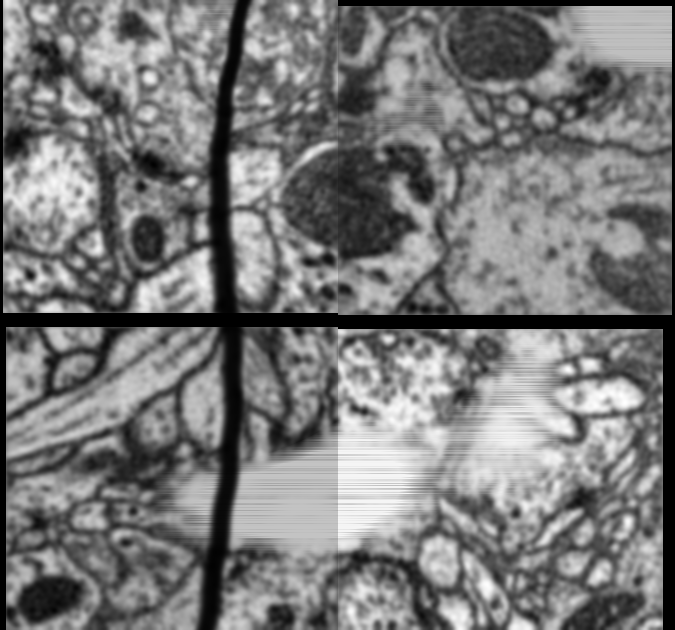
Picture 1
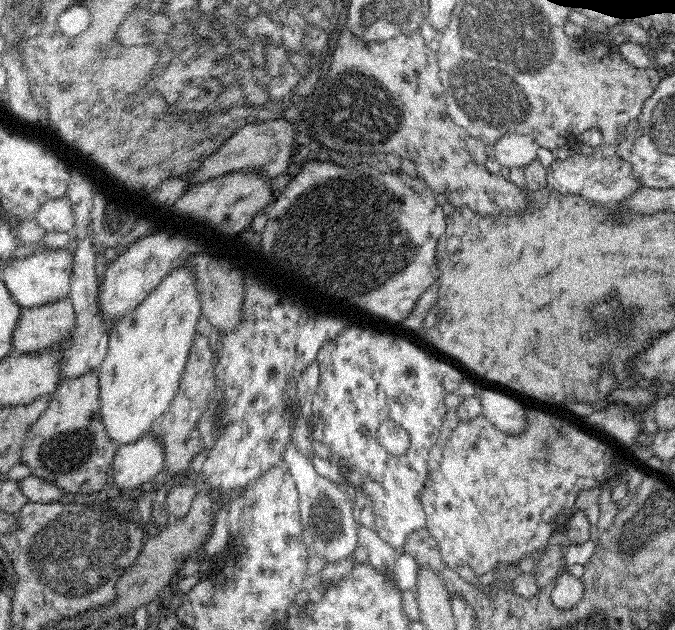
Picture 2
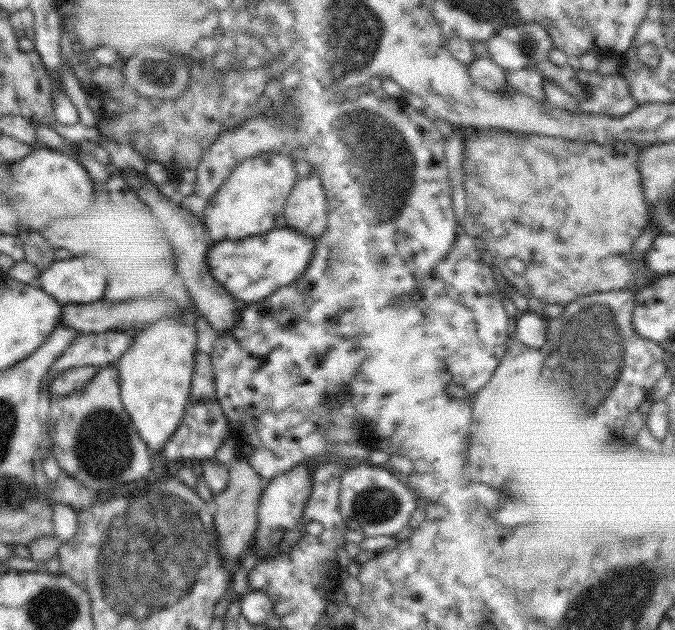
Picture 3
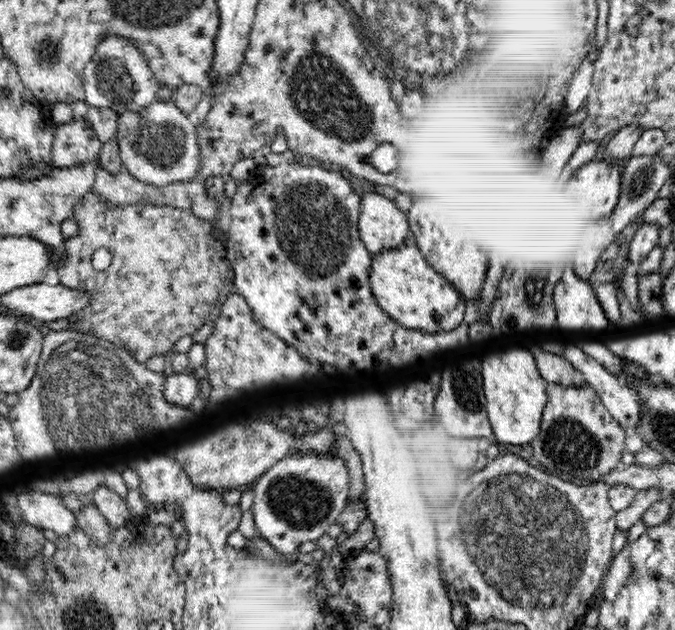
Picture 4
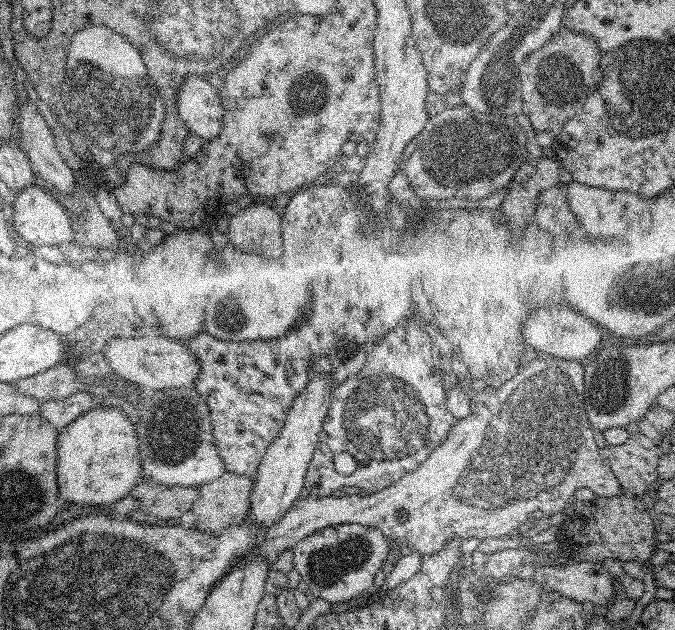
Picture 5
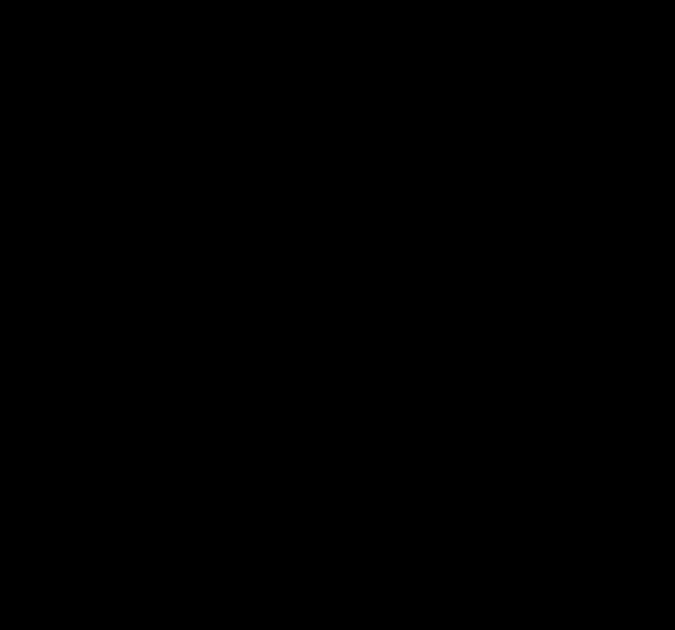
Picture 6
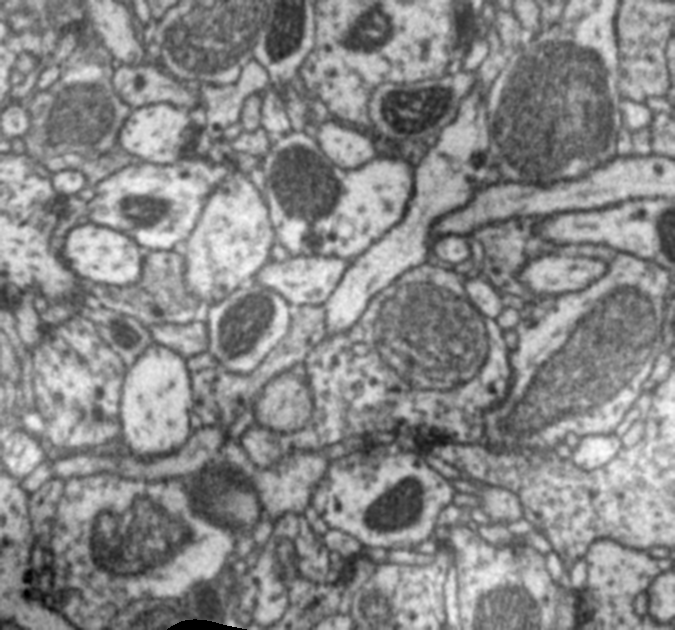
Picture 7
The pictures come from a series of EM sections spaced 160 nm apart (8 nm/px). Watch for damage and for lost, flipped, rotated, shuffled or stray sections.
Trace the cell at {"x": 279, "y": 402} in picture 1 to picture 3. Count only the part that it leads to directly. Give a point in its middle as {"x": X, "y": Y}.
{"x": 177, "y": 225}

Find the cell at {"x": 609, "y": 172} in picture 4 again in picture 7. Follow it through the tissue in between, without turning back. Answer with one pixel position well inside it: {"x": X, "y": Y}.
{"x": 162, "y": 134}

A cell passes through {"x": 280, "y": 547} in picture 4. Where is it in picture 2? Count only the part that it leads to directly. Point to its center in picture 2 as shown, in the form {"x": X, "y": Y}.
{"x": 328, "y": 522}

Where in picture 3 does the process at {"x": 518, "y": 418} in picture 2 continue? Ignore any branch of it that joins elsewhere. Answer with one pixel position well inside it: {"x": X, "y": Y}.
{"x": 531, "y": 329}

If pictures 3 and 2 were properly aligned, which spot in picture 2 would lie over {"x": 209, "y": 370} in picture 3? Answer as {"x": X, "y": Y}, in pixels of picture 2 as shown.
{"x": 193, "y": 351}

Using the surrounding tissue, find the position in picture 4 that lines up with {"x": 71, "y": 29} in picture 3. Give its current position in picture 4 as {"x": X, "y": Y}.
{"x": 589, "y": 24}

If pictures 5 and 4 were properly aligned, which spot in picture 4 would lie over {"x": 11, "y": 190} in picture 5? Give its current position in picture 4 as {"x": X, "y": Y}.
{"x": 608, "y": 164}

